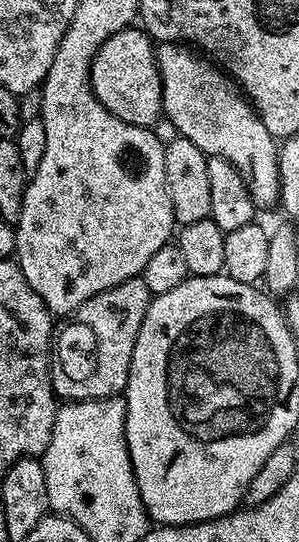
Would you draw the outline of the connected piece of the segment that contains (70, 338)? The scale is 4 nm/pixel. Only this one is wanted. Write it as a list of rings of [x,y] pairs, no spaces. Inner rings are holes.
[[[141,276],[127,277],[123,283],[109,286],[107,291],[94,293],[91,299],[72,310],[68,318],[70,321],[62,329],[60,326],[56,334],[55,348],[51,353],[53,391],[58,398],[66,402],[98,401],[104,397],[124,394],[131,367],[131,355],[135,351],[135,339],[139,335],[139,327],[143,327],[143,315],[147,315],[150,300],[151,294],[145,280]]]

